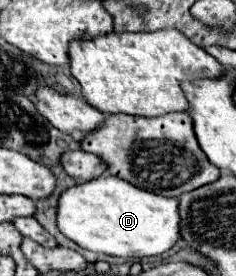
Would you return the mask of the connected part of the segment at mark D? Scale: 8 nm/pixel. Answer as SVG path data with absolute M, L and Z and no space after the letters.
M103 174L101 178L71 186L69 190L61 192L57 200L57 228L73 240L77 246L91 250L91 252L103 252L111 256L121 258L145 258L145 256L159 256L167 252L177 240L179 240L179 214L177 214L177 198L165 198L151 192L145 192L125 180L119 180L117 176Z

